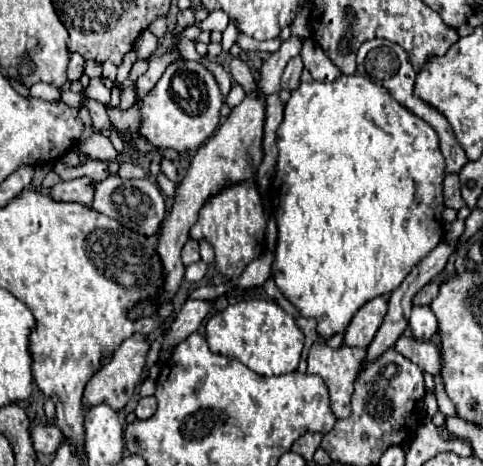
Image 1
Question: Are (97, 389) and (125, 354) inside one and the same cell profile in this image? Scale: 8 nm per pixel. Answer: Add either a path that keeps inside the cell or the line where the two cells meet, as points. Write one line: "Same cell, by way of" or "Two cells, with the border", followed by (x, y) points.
Same cell, by way of (108, 372)

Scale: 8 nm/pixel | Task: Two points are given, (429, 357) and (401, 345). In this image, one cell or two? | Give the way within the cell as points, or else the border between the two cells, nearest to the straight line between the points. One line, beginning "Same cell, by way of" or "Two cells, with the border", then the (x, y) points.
Same cell, by way of (423, 352)

